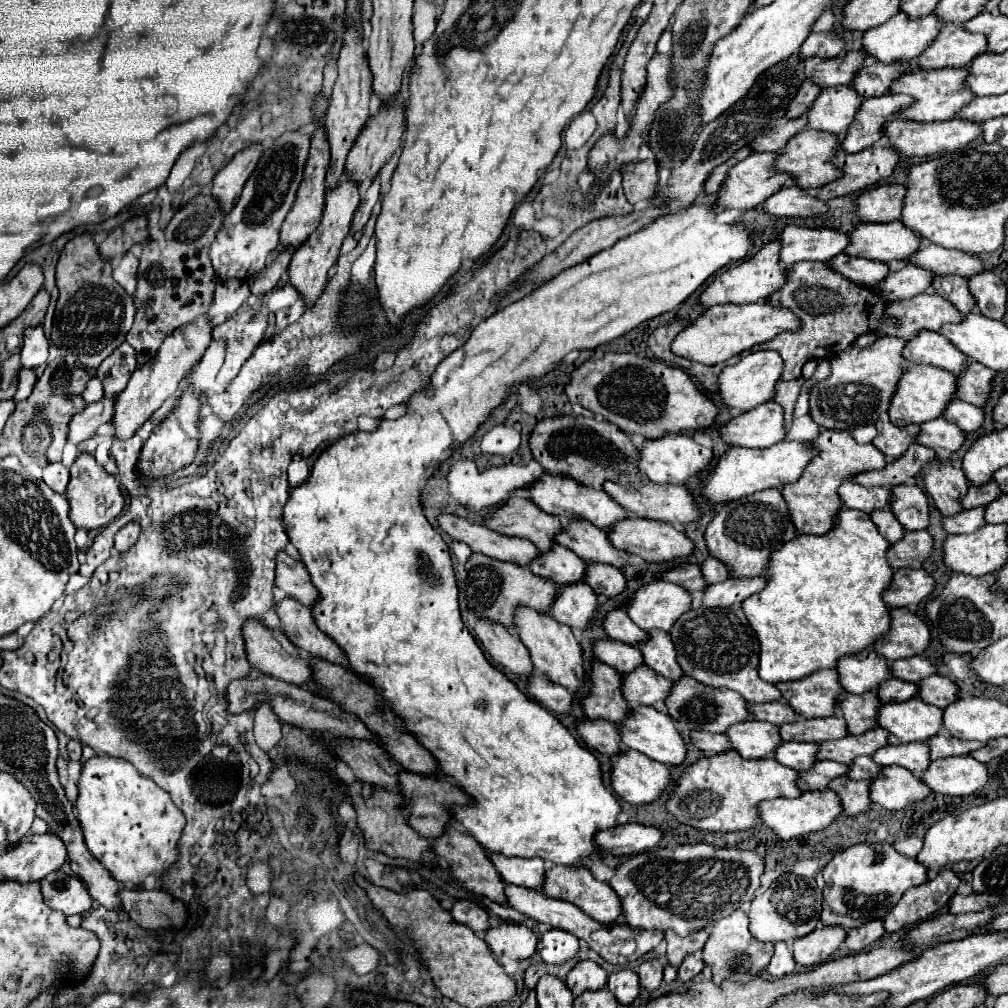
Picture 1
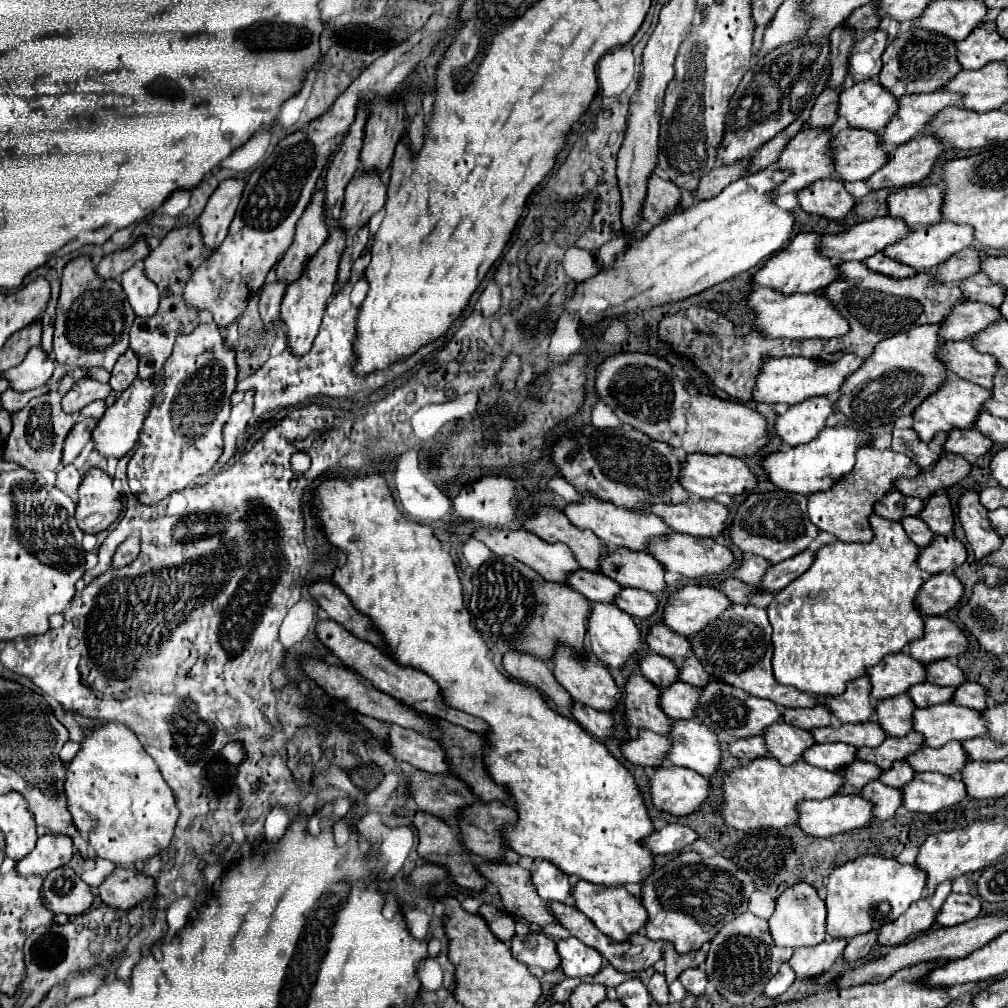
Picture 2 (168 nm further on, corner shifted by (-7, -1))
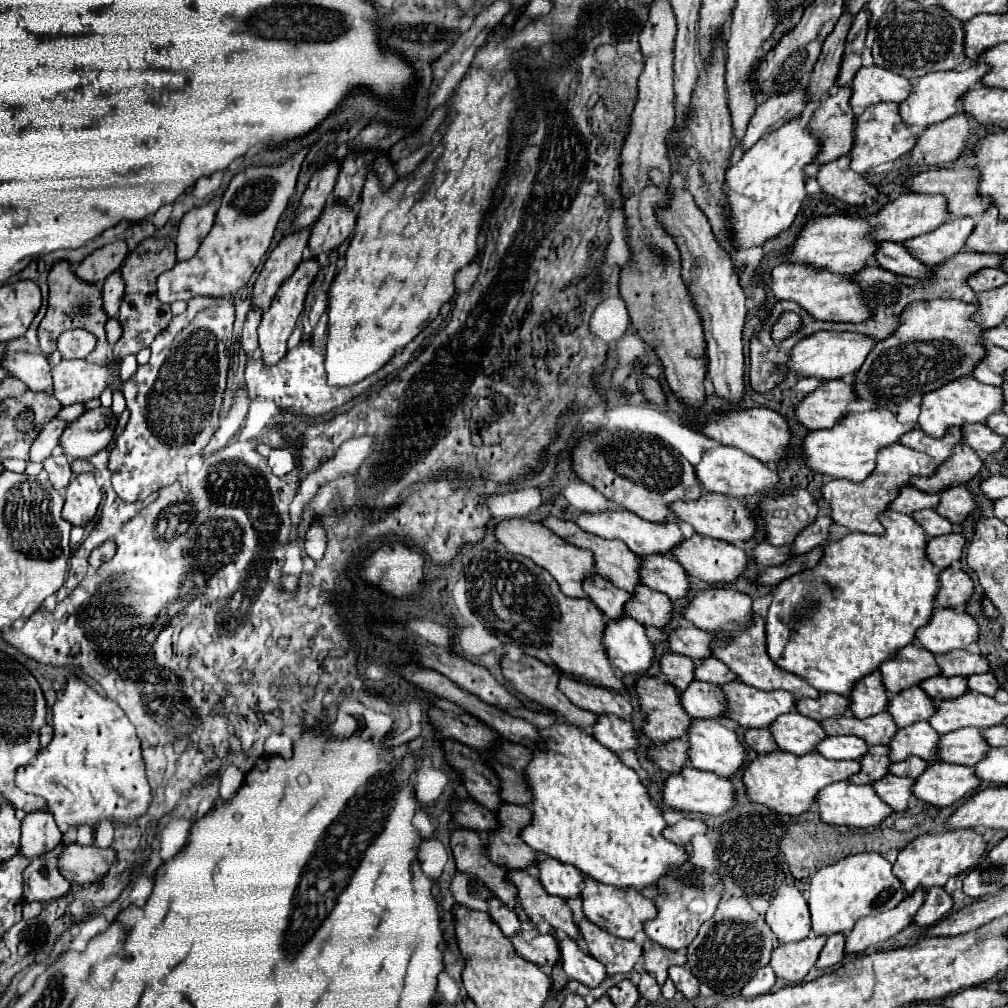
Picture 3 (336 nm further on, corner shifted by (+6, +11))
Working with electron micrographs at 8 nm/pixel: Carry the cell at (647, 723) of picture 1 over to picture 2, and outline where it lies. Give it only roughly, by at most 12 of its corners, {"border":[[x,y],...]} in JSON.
{"border":[[673,721],[671,763],[713,777],[717,735],[695,721]]}

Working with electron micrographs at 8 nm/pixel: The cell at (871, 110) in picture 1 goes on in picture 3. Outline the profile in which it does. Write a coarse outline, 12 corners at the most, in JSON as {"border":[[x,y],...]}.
{"border":[[986,65],[916,79],[900,103],[912,131],[960,111]]}

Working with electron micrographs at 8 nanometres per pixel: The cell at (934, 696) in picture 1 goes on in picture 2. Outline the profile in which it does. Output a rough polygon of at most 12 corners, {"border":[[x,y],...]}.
{"border":[[957,687],[953,701],[963,707],[987,709],[987,687]]}

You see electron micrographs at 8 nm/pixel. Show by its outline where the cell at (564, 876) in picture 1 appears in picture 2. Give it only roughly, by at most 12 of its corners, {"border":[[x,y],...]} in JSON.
{"border":[[587,881],[575,907],[613,941],[627,941],[649,919],[625,887]]}

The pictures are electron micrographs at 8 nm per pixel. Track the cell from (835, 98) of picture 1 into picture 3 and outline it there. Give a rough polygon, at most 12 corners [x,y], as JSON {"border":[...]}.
{"border":[[858,69],[850,107],[900,103],[912,83],[888,69]]}

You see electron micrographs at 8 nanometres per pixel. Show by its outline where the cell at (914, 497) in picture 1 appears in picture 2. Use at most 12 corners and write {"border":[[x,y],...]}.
{"border":[[947,493],[927,499],[919,517],[937,535],[953,535],[955,515]]}

